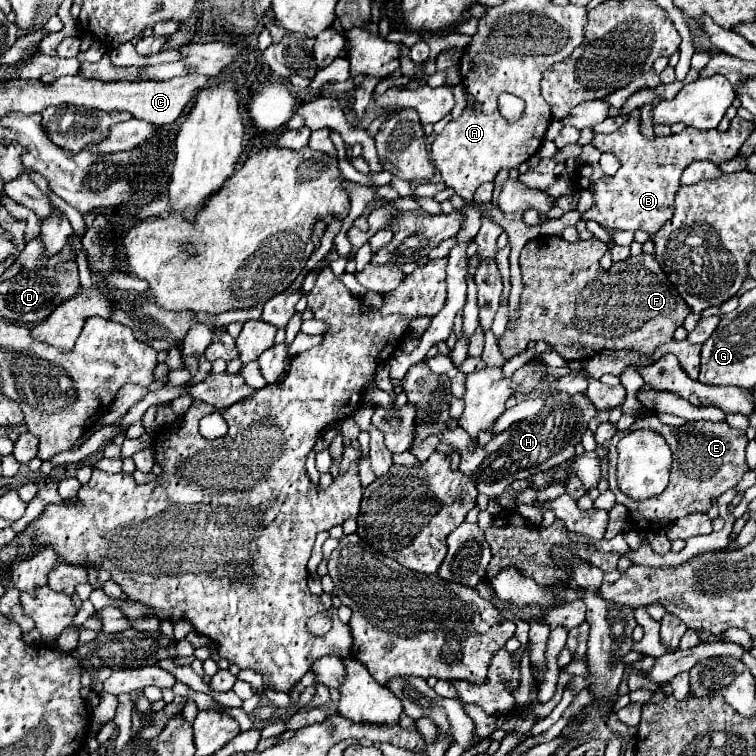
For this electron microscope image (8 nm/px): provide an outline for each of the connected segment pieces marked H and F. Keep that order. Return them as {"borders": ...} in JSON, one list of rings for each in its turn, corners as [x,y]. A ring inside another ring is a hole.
{"borders":[[[[555,392],[555,394],[549,394],[547,400],[553,400],[553,408],[547,404],[535,416],[525,418],[521,422],[515,422],[505,432],[495,434],[489,440],[487,446],[479,446],[475,442],[473,450],[469,450],[471,436],[467,436],[467,432],[461,426],[455,426],[455,428],[445,428],[437,436],[427,436],[419,444],[413,444],[411,446],[411,454],[419,462],[425,462],[439,448],[439,444],[447,444],[455,452],[459,452],[459,456],[461,456],[461,472],[465,472],[477,484],[477,490],[481,494],[501,496],[503,490],[513,480],[529,478],[529,476],[537,474],[537,472],[547,472],[553,466],[573,458],[575,456],[575,446],[581,442],[581,436],[587,430],[589,420],[595,416],[595,408],[587,400],[585,394],[569,396],[565,392]]],[[[537,236],[533,240],[529,240],[523,250],[521,250],[521,258],[519,258],[519,264],[521,264],[521,274],[523,274],[523,292],[521,292],[521,300],[519,300],[519,316],[513,320],[513,324],[507,326],[505,334],[497,338],[497,344],[499,344],[499,350],[505,358],[513,358],[517,356],[519,352],[523,352],[527,348],[529,342],[547,342],[553,346],[553,350],[563,358],[563,360],[587,360],[591,358],[593,354],[601,352],[601,350],[637,350],[637,352],[643,352],[643,354],[651,354],[659,344],[665,344],[673,338],[673,332],[683,326],[687,314],[691,312],[691,308],[685,304],[685,300],[679,296],[677,288],[673,288],[673,284],[669,284],[667,276],[659,272],[659,264],[653,256],[649,254],[639,254],[639,256],[631,256],[629,260],[623,260],[623,262],[613,262],[613,266],[609,270],[603,270],[599,263],[601,257],[608,251],[609,246],[600,241],[597,238],[589,238],[587,240],[581,240],[581,242],[565,242],[563,238],[559,236]]]]}

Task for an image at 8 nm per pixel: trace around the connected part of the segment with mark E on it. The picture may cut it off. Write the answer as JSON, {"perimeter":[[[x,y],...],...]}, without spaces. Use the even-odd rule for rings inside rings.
{"perimeter":[[[653,412],[645,418],[637,418],[627,432],[619,432],[609,442],[609,476],[607,476],[607,482],[609,482],[609,490],[617,496],[617,502],[629,510],[633,524],[641,530],[649,530],[649,532],[651,530],[663,530],[667,524],[671,524],[673,520],[679,520],[687,514],[709,512],[711,502],[715,498],[719,498],[721,494],[725,494],[729,488],[735,488],[737,482],[743,478],[743,474],[749,470],[747,462],[745,462],[745,446],[749,440],[747,440],[745,432],[731,428],[727,422],[713,424],[713,422],[699,420],[699,422],[693,422],[689,426],[673,428],[673,426],[661,424],[657,414]],[[641,428],[649,428],[649,430],[659,432],[675,456],[675,466],[671,468],[671,484],[665,488],[663,494],[659,494],[657,498],[649,498],[647,502],[629,500],[627,496],[623,496],[619,492],[617,482],[615,482],[618,458],[617,444],[627,432],[635,432]]]}

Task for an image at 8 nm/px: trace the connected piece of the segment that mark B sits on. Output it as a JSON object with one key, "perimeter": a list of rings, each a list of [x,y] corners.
{"perimeter":[[[639,110],[629,114],[629,120],[613,134],[595,134],[591,144],[601,152],[611,152],[619,158],[619,172],[609,178],[601,170],[598,172],[575,172],[573,178],[581,190],[593,194],[593,206],[581,216],[581,220],[595,220],[599,226],[609,230],[643,230],[651,236],[671,218],[673,198],[681,186],[679,178],[683,170],[695,160],[709,160],[715,166],[721,166],[733,160],[739,154],[739,148],[755,130],[753,122],[743,118],[733,118],[727,132],[697,132],[695,128],[685,128],[679,134],[645,138],[639,130],[641,116]]]}

